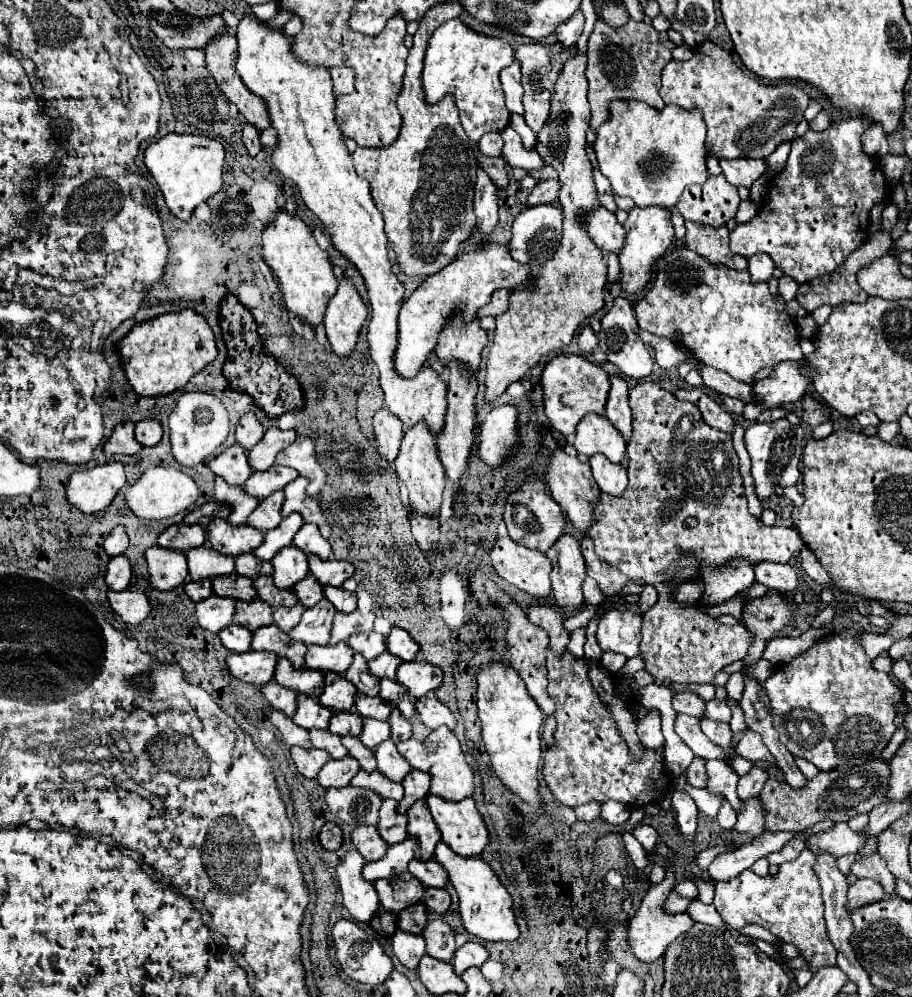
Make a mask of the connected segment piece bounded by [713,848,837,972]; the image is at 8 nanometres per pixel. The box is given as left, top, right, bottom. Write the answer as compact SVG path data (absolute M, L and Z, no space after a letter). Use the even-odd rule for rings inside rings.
M807 848L791 862L783 862L775 878L757 876L753 870L743 870L739 876L715 884L713 906L721 914L727 926L741 930L749 922L757 922L767 928L785 944L793 944L799 956L807 960L809 970L817 972L823 966L835 966L837 950L827 936L827 926L823 918L823 898L817 874L813 872L815 854Z

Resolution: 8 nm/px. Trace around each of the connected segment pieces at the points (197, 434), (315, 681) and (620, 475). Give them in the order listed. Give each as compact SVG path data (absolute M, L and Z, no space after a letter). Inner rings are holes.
M185 392L177 400L177 406L169 416L169 432L171 432L173 458L181 466L193 468L205 458L209 458L215 452L215 448L225 442L229 434L229 416L217 396L205 392Z
M279 658L275 666L275 682L291 688L299 694L307 694L311 698L319 698L319 692L323 692L323 674L313 670L295 670L291 668L291 662Z
M591 456L589 458L593 476L601 488L601 492L609 496L621 496L627 488L627 470L621 464L609 462L605 456Z

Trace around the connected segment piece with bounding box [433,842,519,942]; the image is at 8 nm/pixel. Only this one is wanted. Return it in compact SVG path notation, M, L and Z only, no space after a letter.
M439 842L435 846L433 860L439 862L445 868L445 872L449 876L449 882L457 890L461 922L463 922L463 928L471 936L475 936L479 940L491 940L491 942L515 940L519 936L515 914L511 910L511 906L513 906L511 896L503 888L503 884L499 882L499 878L495 876L495 872L491 870L491 866L487 862L483 862L479 856L463 858L459 854L451 852L451 848L447 848L447 844L443 844L443 842Z

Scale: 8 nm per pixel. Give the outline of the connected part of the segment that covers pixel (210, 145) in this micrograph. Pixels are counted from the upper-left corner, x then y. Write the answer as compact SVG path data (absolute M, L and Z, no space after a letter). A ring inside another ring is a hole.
M165 134L145 150L145 166L155 178L167 208L179 218L189 220L193 210L209 196L217 194L223 184L225 150L219 140L191 134Z

